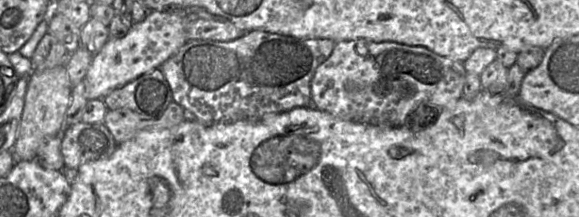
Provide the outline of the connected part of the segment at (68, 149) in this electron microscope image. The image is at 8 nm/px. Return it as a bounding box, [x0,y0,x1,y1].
[61,122,117,170]

